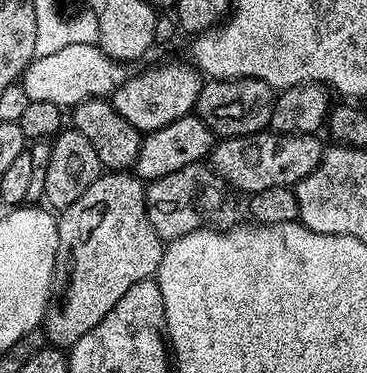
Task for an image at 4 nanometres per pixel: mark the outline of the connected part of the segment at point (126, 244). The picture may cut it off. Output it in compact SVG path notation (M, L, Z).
M131 171L104 172L88 187L85 195L81 195L81 199L77 199L77 203L73 203L68 209L62 210L58 214L57 220L59 223L57 239L59 242L57 243L57 255L55 256L55 284L51 302L47 305L47 313L43 317L41 328L43 334L47 336L48 342L54 348L67 351L77 343L77 339L81 339L81 335L89 335L89 331L93 331L93 327L97 327L97 323L101 323L101 319L105 319L105 315L109 315L109 311L113 311L113 307L117 307L117 299L121 299L121 295L125 295L125 291L129 291L129 287L133 287L133 283L152 280L158 274L165 242L159 238L157 231L153 231L153 223L149 223L147 218L147 190L144 182L140 181Z

